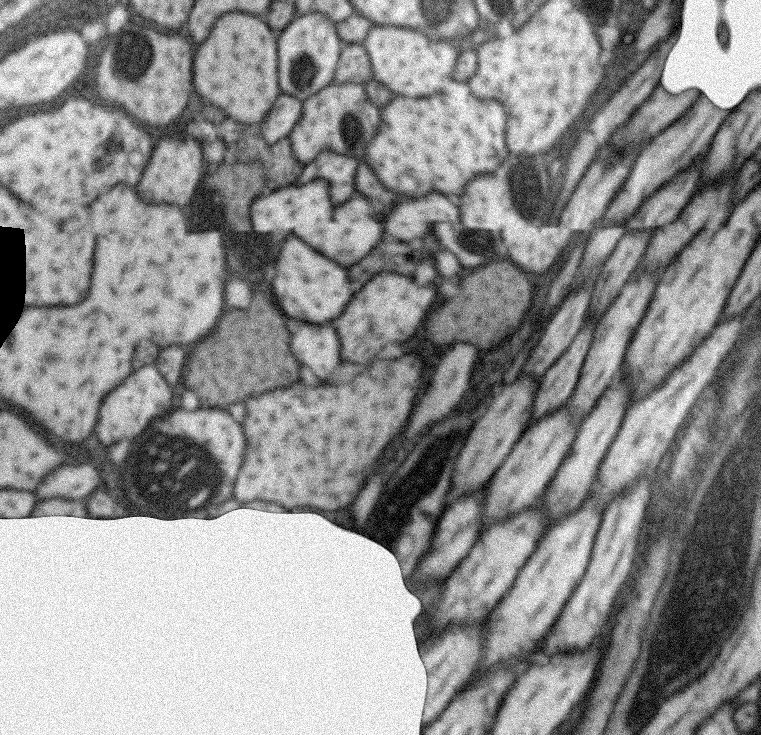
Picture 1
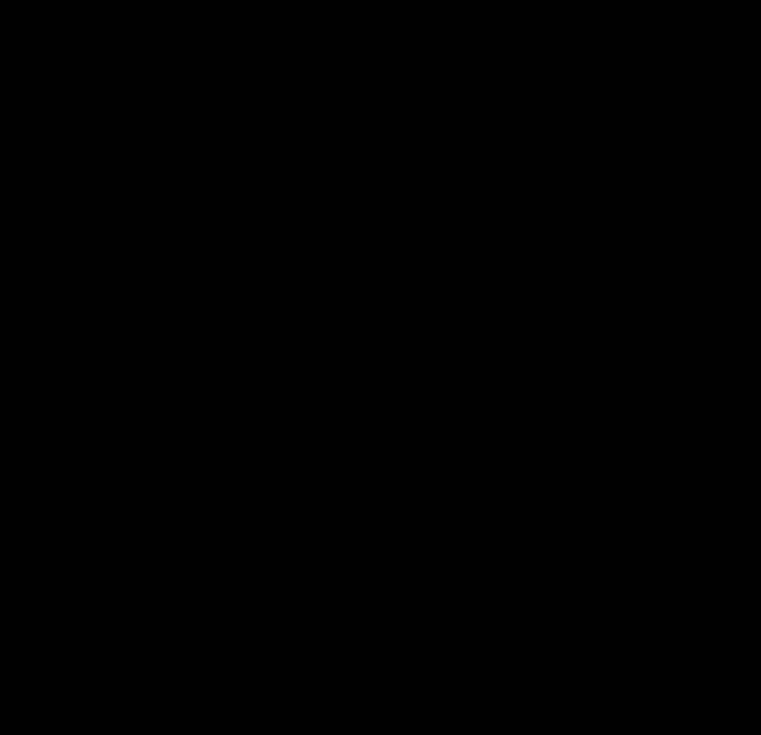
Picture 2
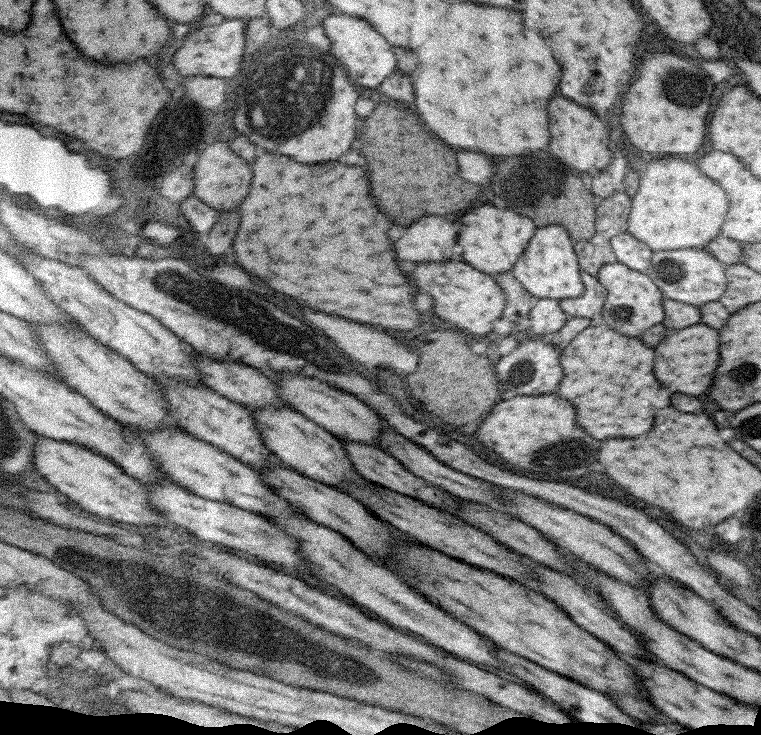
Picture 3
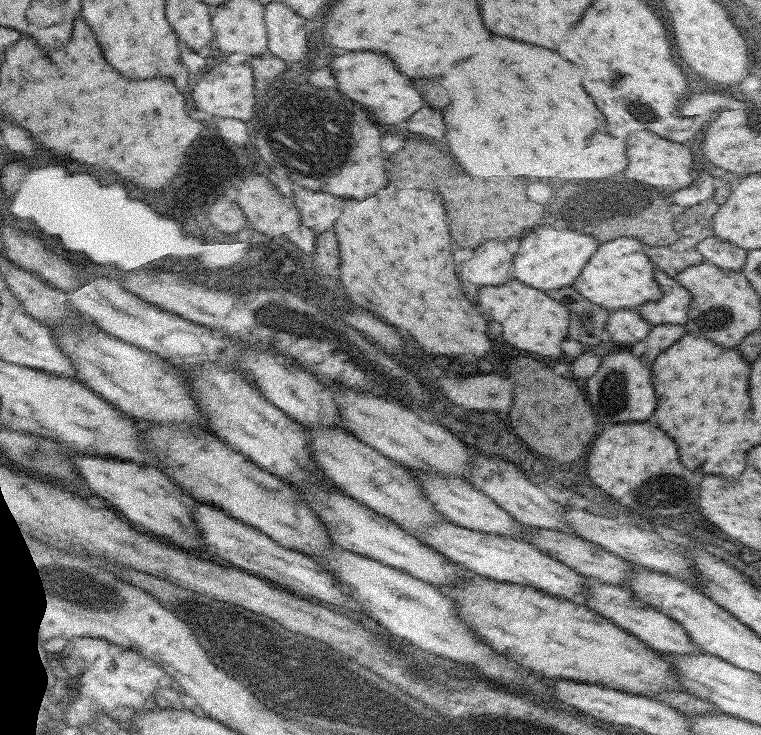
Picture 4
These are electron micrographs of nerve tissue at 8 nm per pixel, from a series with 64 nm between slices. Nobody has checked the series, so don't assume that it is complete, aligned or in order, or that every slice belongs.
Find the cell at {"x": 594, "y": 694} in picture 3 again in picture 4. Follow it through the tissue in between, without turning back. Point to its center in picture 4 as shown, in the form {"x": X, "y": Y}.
{"x": 649, "y": 717}

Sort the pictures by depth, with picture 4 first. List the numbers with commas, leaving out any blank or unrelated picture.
4, 1, 3

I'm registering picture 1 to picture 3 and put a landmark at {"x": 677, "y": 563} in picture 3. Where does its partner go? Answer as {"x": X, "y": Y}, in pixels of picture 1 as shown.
{"x": 636, "y": 91}

